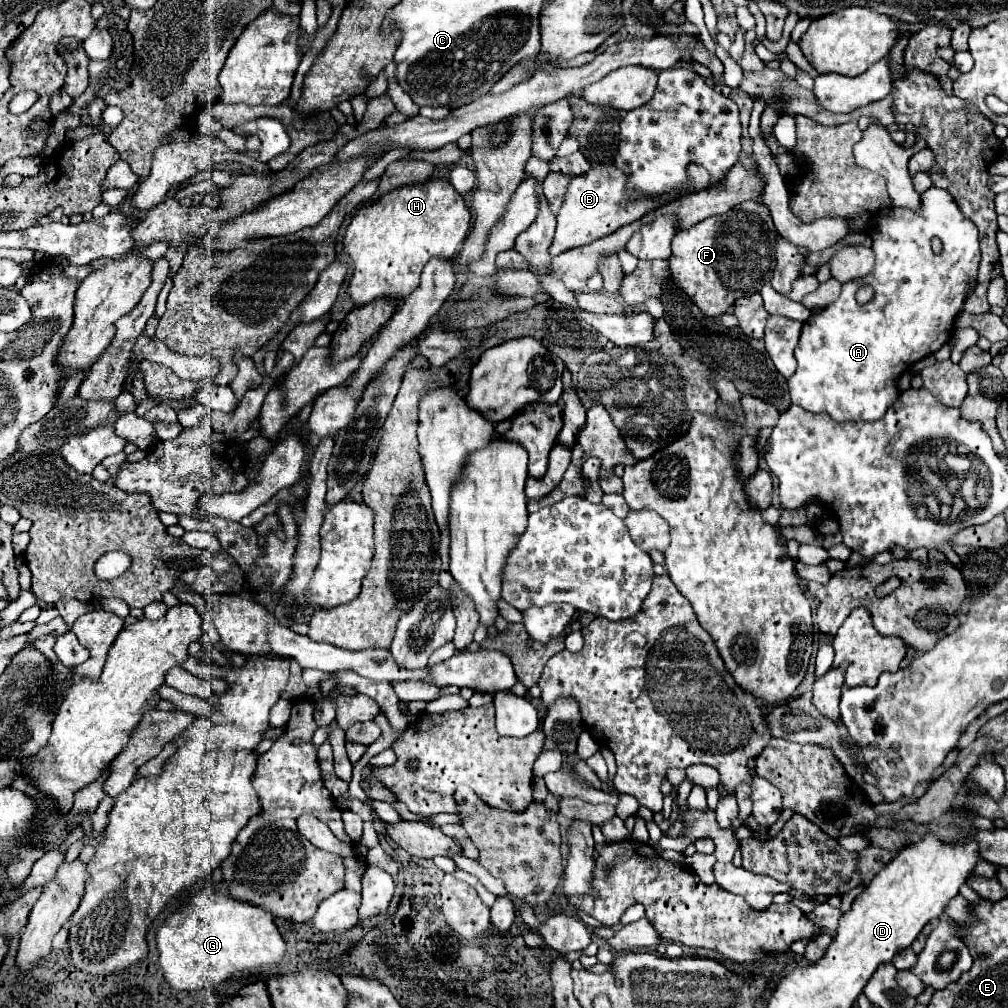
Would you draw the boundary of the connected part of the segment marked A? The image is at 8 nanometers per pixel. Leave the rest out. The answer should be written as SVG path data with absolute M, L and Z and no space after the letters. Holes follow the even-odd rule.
M930 187L920 201L922 205L916 211L894 207L888 215L884 215L884 219L880 219L870 233L876 259L870 275L844 283L840 297L822 311L812 313L804 323L800 343L796 347L798 369L788 379L792 403L810 413L824 411L834 421L876 421L900 395L894 385L896 379L922 357L936 353L952 337L954 321L960 315L968 295L968 283L978 277L978 231L976 225L960 213L960 207L948 191ZM934 237L942 241L940 253L932 251ZM860 285L872 285L876 291L874 299L866 305L858 305L856 301L856 291Z

